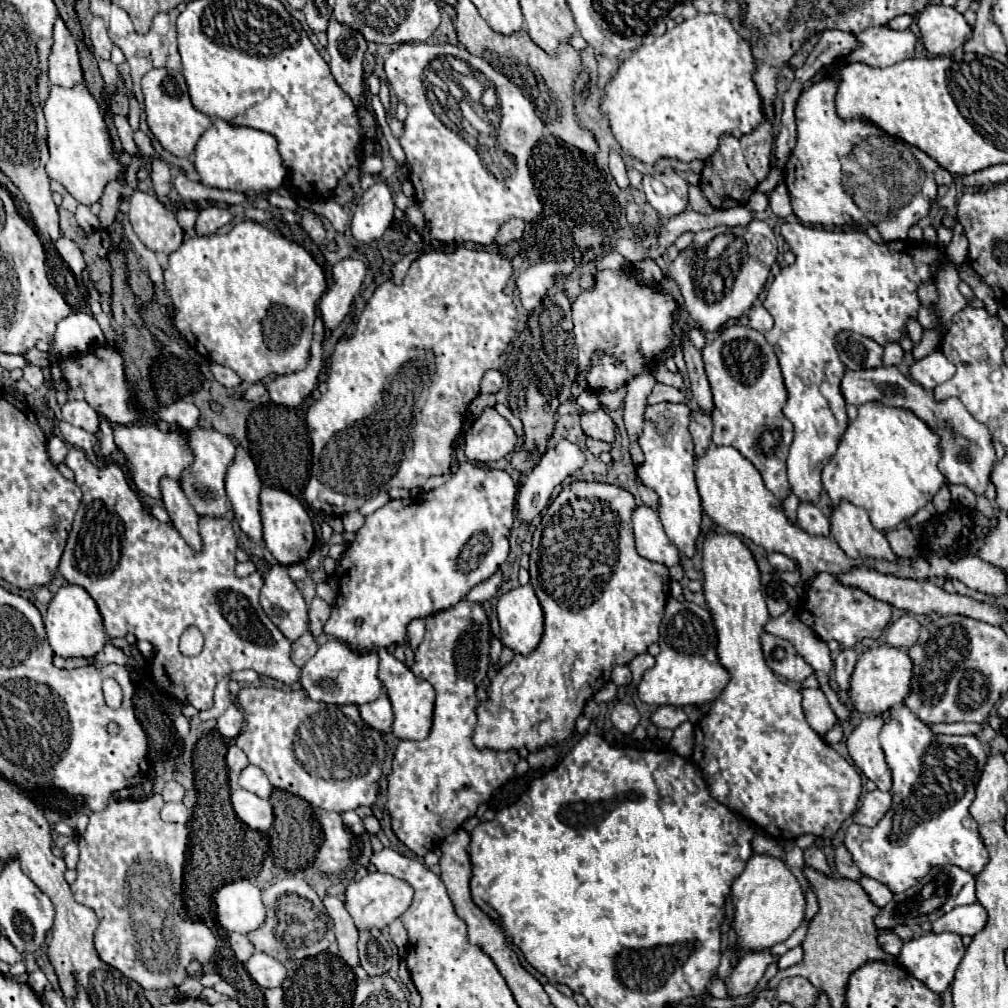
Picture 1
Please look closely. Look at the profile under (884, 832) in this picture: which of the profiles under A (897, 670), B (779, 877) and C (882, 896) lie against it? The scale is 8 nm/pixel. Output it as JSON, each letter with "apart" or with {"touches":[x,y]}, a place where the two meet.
{"A":{"touches":[890,708]},"B":"apart","C":{"touches":[880,883]}}

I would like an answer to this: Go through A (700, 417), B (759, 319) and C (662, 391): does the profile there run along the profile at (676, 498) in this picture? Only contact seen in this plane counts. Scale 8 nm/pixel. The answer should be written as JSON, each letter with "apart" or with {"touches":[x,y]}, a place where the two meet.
{"A":{"touches":[690,433]},"B":"apart","C":{"touches":[666,401]}}

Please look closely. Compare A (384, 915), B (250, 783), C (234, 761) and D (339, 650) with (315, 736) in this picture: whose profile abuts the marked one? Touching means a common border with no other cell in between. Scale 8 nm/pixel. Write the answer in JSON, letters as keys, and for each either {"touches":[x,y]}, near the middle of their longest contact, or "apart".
{"A":"apart","B":{"touches":[264,773]},"C":{"touches":[242,751]},"D":{"touches":[325,701]}}

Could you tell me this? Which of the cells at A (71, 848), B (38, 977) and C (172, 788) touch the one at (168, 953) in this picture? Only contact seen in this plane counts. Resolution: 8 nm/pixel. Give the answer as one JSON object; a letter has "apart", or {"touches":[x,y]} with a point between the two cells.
{"A":{"touches":[79,853]},"B":"apart","C":{"touches":[162,796]}}

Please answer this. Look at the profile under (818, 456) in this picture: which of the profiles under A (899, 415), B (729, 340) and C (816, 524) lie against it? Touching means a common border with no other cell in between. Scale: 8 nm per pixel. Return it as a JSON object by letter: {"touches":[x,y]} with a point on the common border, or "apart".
{"A":{"touches":[832,456]},"B":{"touches":[783,407]},"C":{"touches":[809,500]}}

